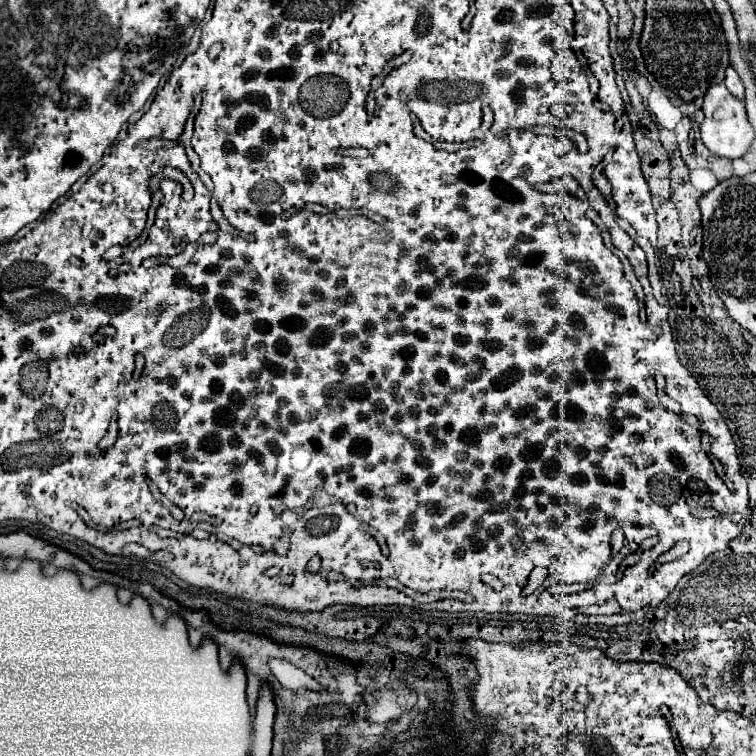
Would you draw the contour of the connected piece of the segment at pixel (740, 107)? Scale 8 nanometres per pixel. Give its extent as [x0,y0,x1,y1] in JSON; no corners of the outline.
[701,84,755,160]

